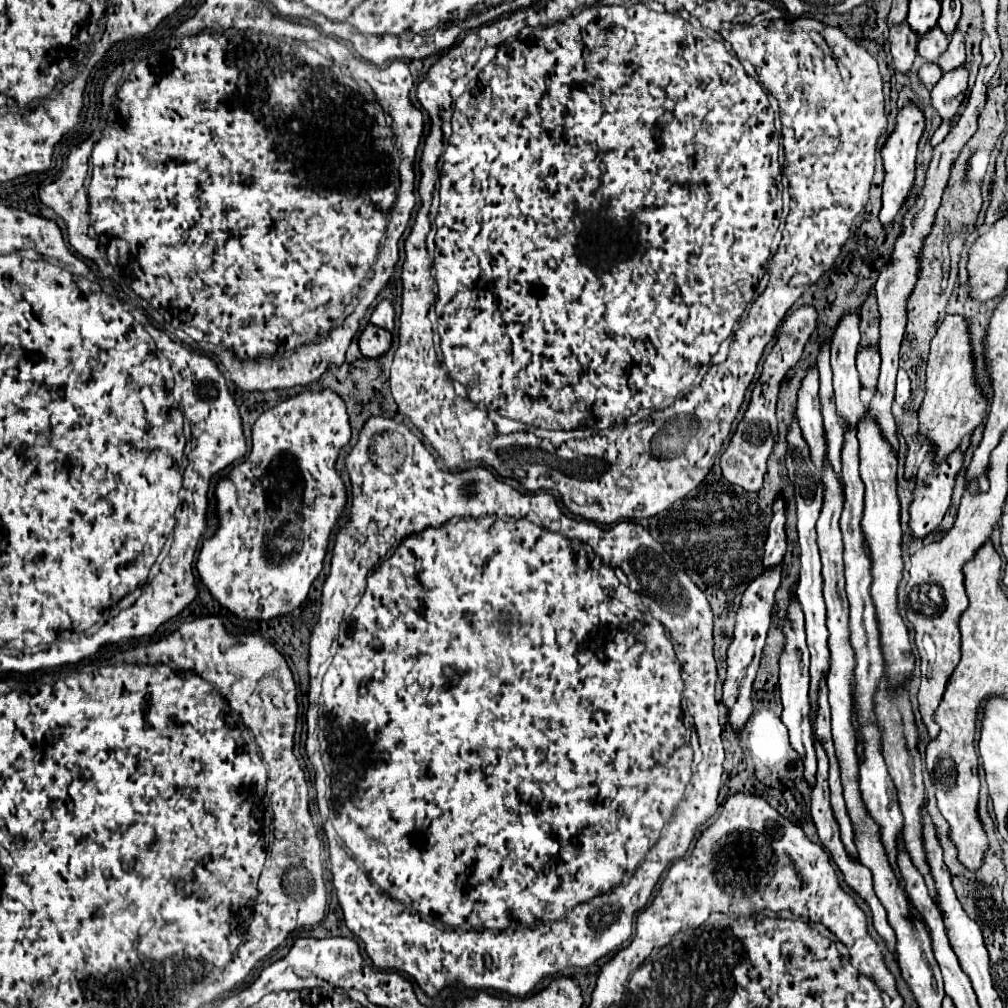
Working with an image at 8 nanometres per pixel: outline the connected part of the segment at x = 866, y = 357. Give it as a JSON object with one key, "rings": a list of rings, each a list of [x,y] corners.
{"rings":[[[859,349],[859,357],[857,357],[857,371],[859,371],[859,379],[861,379],[863,387],[865,387],[865,389],[869,389],[871,393],[875,393],[875,391],[877,391],[879,365],[881,365],[879,349]]]}

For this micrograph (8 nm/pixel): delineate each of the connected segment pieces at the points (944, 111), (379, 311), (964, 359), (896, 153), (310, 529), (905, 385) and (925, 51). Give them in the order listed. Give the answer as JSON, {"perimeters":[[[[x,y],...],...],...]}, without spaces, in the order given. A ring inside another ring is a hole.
{"perimeters":[[[[957,69],[955,73],[945,73],[937,81],[937,85],[931,89],[931,105],[941,115],[941,125],[931,139],[933,147],[939,145],[939,141],[943,141],[947,133],[951,131],[953,117],[965,97],[965,91],[967,91],[967,71],[965,69]]],[[[381,301],[381,303],[375,307],[373,315],[371,315],[371,323],[373,323],[375,327],[381,327],[381,329],[387,329],[387,331],[393,331],[393,329],[395,329],[393,319],[395,319],[395,311],[393,311],[391,301]]],[[[947,315],[931,341],[927,363],[927,393],[919,409],[919,431],[931,439],[937,461],[943,461],[947,453],[957,449],[963,437],[981,423],[987,411],[987,403],[987,395],[977,385],[969,319],[963,315]]],[[[907,105],[899,115],[897,115],[897,127],[893,135],[887,139],[881,155],[883,155],[883,165],[885,165],[885,183],[883,183],[883,207],[879,213],[881,225],[887,229],[897,213],[901,211],[903,203],[909,199],[909,193],[915,183],[915,155],[917,155],[917,143],[925,127],[925,117],[923,111],[917,105]]],[[[323,389],[323,391],[305,391],[299,393],[291,399],[281,401],[277,407],[265,411],[257,423],[253,425],[253,447],[249,457],[243,459],[243,463],[235,465],[229,475],[225,475],[223,479],[219,479],[217,487],[215,487],[215,517],[217,517],[217,529],[211,537],[207,537],[201,545],[199,557],[197,557],[197,571],[199,571],[199,581],[201,585],[211,593],[211,597],[215,601],[219,601],[227,611],[231,611],[235,617],[239,619],[249,619],[249,621],[271,621],[277,617],[285,617],[289,613],[293,613],[305,599],[309,593],[309,587],[313,585],[315,577],[321,573],[323,569],[323,559],[327,555],[327,547],[329,547],[329,537],[331,531],[335,529],[337,521],[341,519],[345,505],[347,505],[347,493],[345,493],[345,483],[341,481],[337,469],[335,469],[335,461],[339,457],[341,447],[345,447],[349,443],[351,437],[351,427],[349,427],[349,417],[345,411],[345,403],[339,395],[335,395],[331,389]]],[[[899,369],[899,375],[897,375],[897,391],[895,391],[895,403],[899,405],[905,405],[911,397],[911,381],[909,381],[909,375]]],[[[935,27],[935,29],[931,29],[931,33],[927,33],[927,37],[921,37],[921,39],[919,39],[917,53],[919,53],[927,63],[933,63],[933,61],[937,61],[937,59],[945,53],[947,45],[949,45],[947,35],[943,35],[939,27]]]]}

